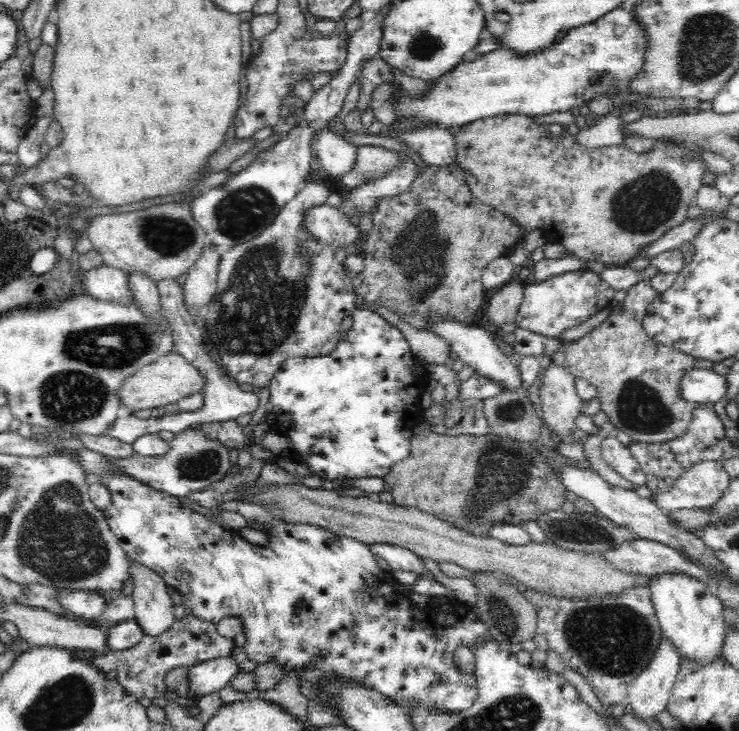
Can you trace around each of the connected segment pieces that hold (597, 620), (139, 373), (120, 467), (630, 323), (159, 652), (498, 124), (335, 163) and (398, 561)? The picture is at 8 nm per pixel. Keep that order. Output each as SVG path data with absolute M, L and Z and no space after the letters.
M633 584L624 587L619 593L591 594L586 599L560 597L532 589L527 589L524 596L537 612L537 633L548 641L552 651L560 654L562 664L588 680L605 708L612 704L624 703L627 699L628 686L647 667L648 661L662 642L663 633L647 587Z
M173 351L122 379L115 390L115 397L119 400L122 412L130 414L147 408L165 407L202 389L203 378L200 378L197 368L188 364L181 354Z
M190 427L174 433L168 450L162 456L145 457L136 452L125 457L105 456L107 468L119 472L140 484L172 497L188 497L191 493L204 490L210 484L223 479L230 467L228 447L218 437L206 435L204 429Z
M645 278L636 282L634 286L631 286L627 291L627 296L623 302L620 304L612 304L611 310L608 318L606 318L598 326L592 328L588 333L580 337L575 341L570 341L569 343L562 342L558 345L551 354L550 358L553 364L564 367L570 374L573 374L575 377L585 378L588 382L596 387L598 390L598 399L600 399L600 408L606 414L607 420L610 421L618 430L626 432L630 436L632 441L635 442L645 442L645 443L663 443L669 440L674 440L674 438L681 437L682 434L688 430L688 426L691 423L691 416L693 414L694 405L690 402L682 400L679 395L679 382L684 373L691 368L694 368L695 358L692 355L684 353L680 349L667 347L666 345L659 343L656 339L648 337L648 333L644 330L643 318L645 317L648 306L654 298L657 296L657 292L654 290L652 285L650 285L650 280Z
M185 615L181 619L175 619L168 630L160 636L145 636L130 649L112 650L108 648L101 656L85 659L85 664L106 673L109 670L118 672L117 681L125 688L126 692L136 698L156 698L164 696L167 692L163 678L167 670L175 666L190 668L196 663L209 661L224 656L230 657L236 647L233 638L226 638L217 632L217 623L208 622L200 618Z
M495 114L491 117L479 118L470 121L467 125L462 125L452 129L456 147L457 164L464 173L466 184L471 193L480 202L488 203L496 210L504 213L512 220L517 222L520 229L538 230L543 232L548 242L560 243L568 253L576 255L579 259L587 261L603 262L607 266L622 266L628 264L633 259L633 254L647 244L653 243L659 236L666 231L682 224L687 219L686 212L694 204L694 196L702 185L702 178L709 172L706 160L702 158L702 152L706 152L700 146L693 147L692 150L687 146L678 146L674 142L659 141L648 152L632 151L630 147L622 145L612 145L605 147L584 147L578 142L575 134L568 133L564 128L558 136L549 135L546 126L534 121L534 117L524 114Z
M329 127L323 128L312 137L309 144L312 157L316 156L320 167L332 177L352 170L356 162L356 147L337 135Z
M391 543L370 545L372 554L384 559L392 568L391 571L400 570L425 576L426 572L421 559L412 551Z

